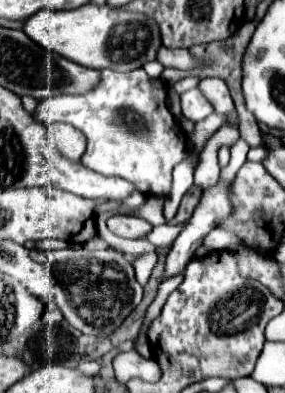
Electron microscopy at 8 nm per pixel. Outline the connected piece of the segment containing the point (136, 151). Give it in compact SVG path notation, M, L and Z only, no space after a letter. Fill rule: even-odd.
M112 69L100 71L98 85L82 95L56 95L42 99L38 109L34 111L34 117L40 119L44 125L52 125L56 121L70 123L78 131L86 135L86 151L82 155L82 163L102 175L114 175L130 179L132 183L138 183L138 189L146 195L158 195L166 197L172 183L172 169L176 163L180 163L186 157L186 135L174 115L166 107L166 85L160 79L150 79L146 71L128 71L118 73Z

